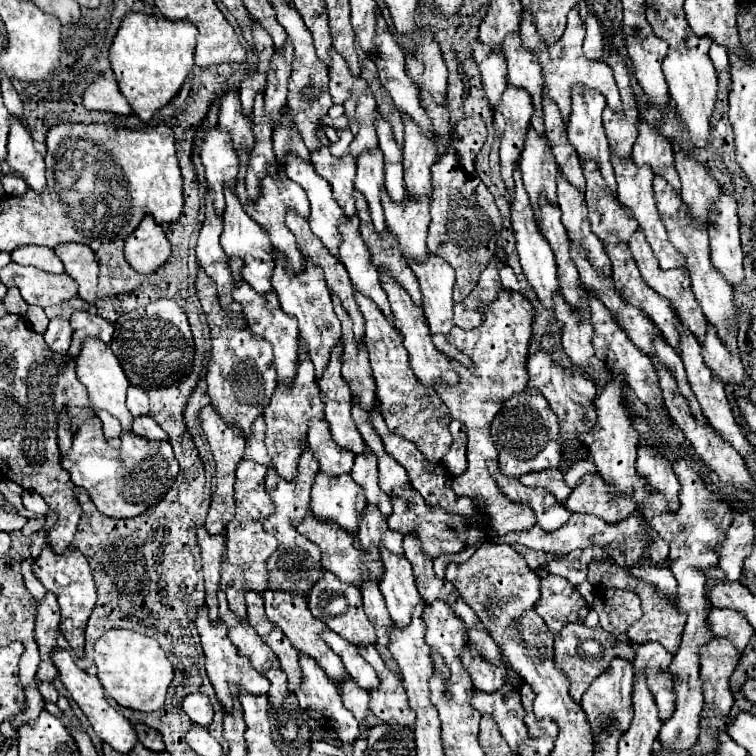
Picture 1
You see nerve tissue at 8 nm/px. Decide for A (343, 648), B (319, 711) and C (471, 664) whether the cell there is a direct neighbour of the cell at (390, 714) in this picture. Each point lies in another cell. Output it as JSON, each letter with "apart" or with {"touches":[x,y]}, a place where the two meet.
{"A":{"touches":[372,667]},"B":"apart","C":"apart"}

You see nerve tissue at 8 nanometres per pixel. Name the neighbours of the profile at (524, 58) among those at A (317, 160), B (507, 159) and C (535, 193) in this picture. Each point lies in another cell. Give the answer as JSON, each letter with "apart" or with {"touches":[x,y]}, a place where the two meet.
{"A":"apart","B":{"touches":[530,99]},"C":{"touches":[536,132]}}

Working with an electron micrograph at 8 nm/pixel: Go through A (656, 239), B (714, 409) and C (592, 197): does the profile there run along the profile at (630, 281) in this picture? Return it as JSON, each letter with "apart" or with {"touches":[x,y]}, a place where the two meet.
{"A":"apart","B":{"touches":[680,336]},"C":{"touches":[616,239]}}

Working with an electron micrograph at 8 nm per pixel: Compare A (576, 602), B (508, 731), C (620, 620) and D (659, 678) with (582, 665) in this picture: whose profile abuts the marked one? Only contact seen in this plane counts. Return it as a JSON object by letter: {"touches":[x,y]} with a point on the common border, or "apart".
{"A":{"touches":[566,624]},"B":"apart","C":{"touches":[613,634]},"D":{"touches":[635,653]}}

